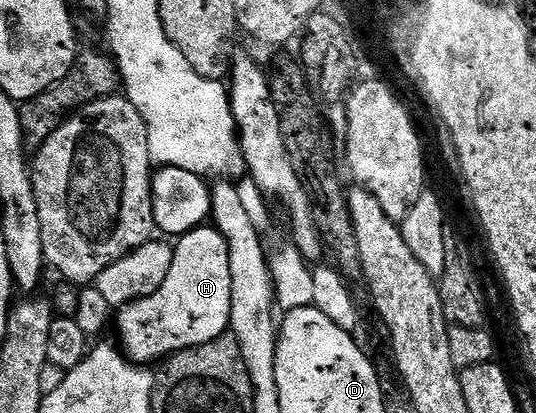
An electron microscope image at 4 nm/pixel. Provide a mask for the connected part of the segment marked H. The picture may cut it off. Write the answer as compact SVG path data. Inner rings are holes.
M214 225L198 226L186 235L178 236L173 247L173 261L169 265L169 273L157 293L118 308L117 315L119 339L123 342L122 354L136 365L152 365L151 363L155 362L158 364L168 355L175 355L197 345L205 345L228 334L231 325L231 274L227 238Z

